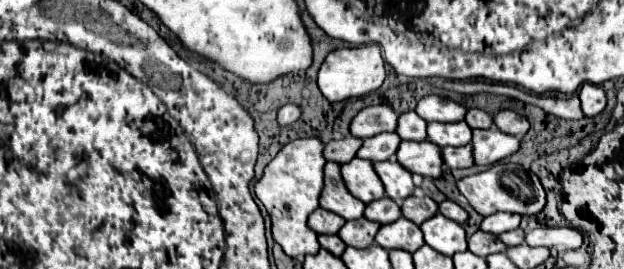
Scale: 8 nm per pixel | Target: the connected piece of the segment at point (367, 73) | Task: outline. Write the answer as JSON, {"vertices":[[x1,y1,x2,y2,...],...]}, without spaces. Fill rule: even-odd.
{"vertices":[[370,44,370,46,356,46,356,48,338,48,330,52,318,72,318,86,330,102,340,102,346,98,360,98,368,92,378,90,384,78,386,78,386,70,384,70,380,48,376,44]]}

